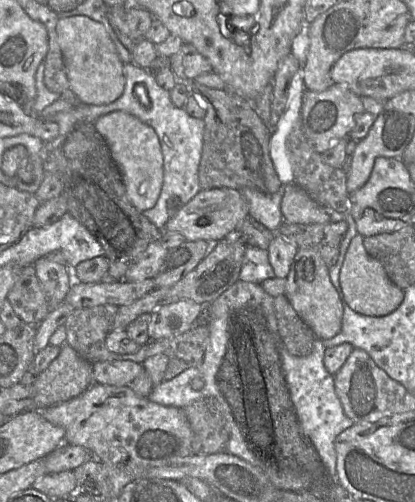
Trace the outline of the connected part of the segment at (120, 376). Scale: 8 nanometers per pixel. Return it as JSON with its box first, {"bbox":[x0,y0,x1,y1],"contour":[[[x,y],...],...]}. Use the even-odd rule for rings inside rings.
{"bbox":[93,361,144,386],"contour":[[[101,361],[93,363],[95,383],[129,386],[144,370],[142,364],[134,361]]]}

